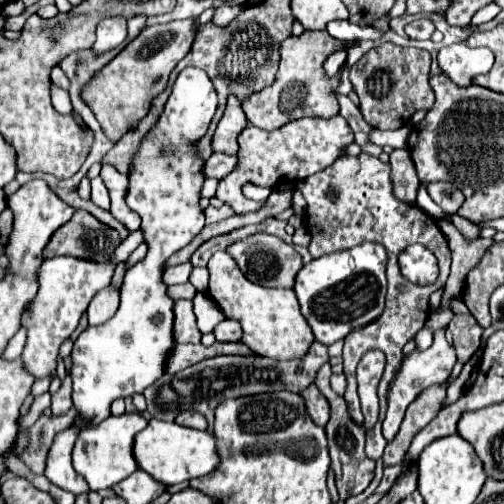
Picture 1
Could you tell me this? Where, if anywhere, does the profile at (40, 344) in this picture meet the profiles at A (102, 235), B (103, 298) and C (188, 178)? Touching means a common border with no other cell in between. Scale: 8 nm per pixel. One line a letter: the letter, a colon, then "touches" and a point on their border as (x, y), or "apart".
A: touches (84, 258)
B: touches (96, 293)
C: touches (142, 235)

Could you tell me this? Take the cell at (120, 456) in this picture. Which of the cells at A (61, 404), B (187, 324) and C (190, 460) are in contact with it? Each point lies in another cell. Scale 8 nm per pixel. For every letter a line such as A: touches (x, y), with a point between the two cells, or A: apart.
A: apart
B: apart
C: touches (132, 445)

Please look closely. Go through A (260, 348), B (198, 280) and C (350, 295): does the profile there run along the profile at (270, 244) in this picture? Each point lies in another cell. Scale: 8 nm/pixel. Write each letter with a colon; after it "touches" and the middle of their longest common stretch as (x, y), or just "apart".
A: touches (249, 279)
B: apart
C: touches (296, 276)

